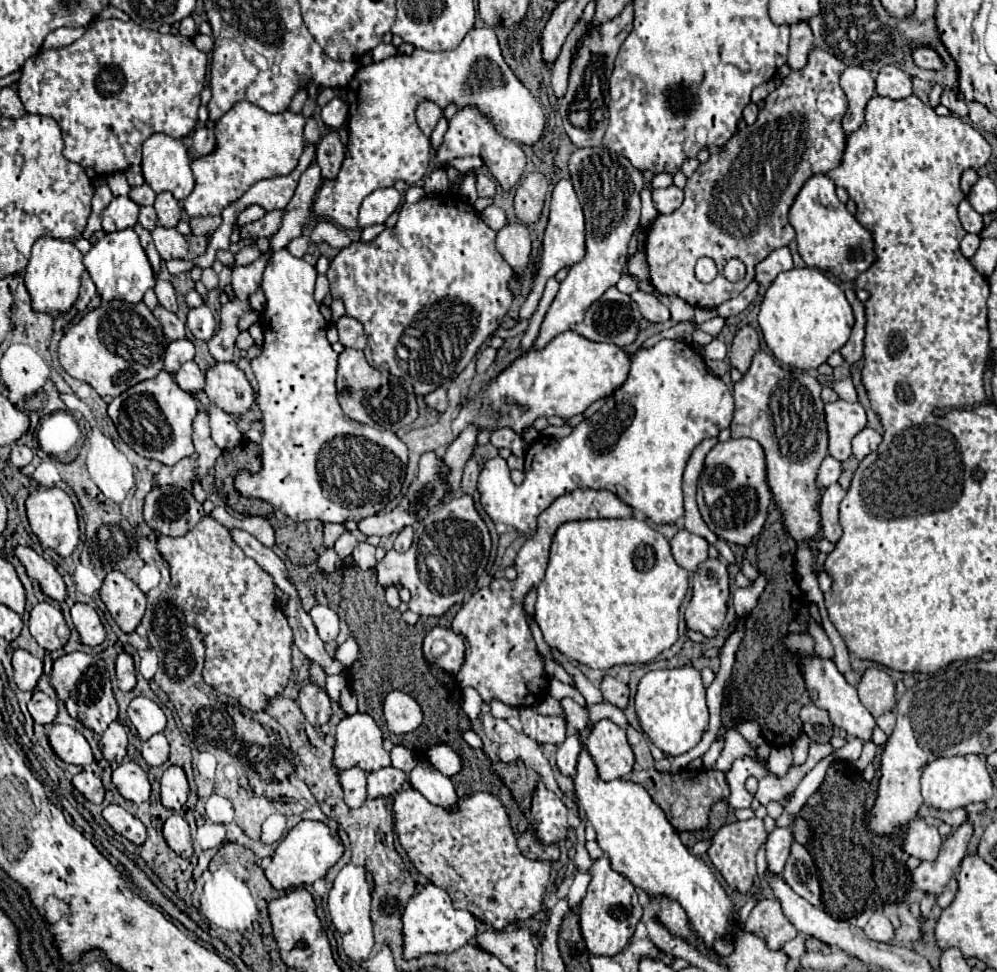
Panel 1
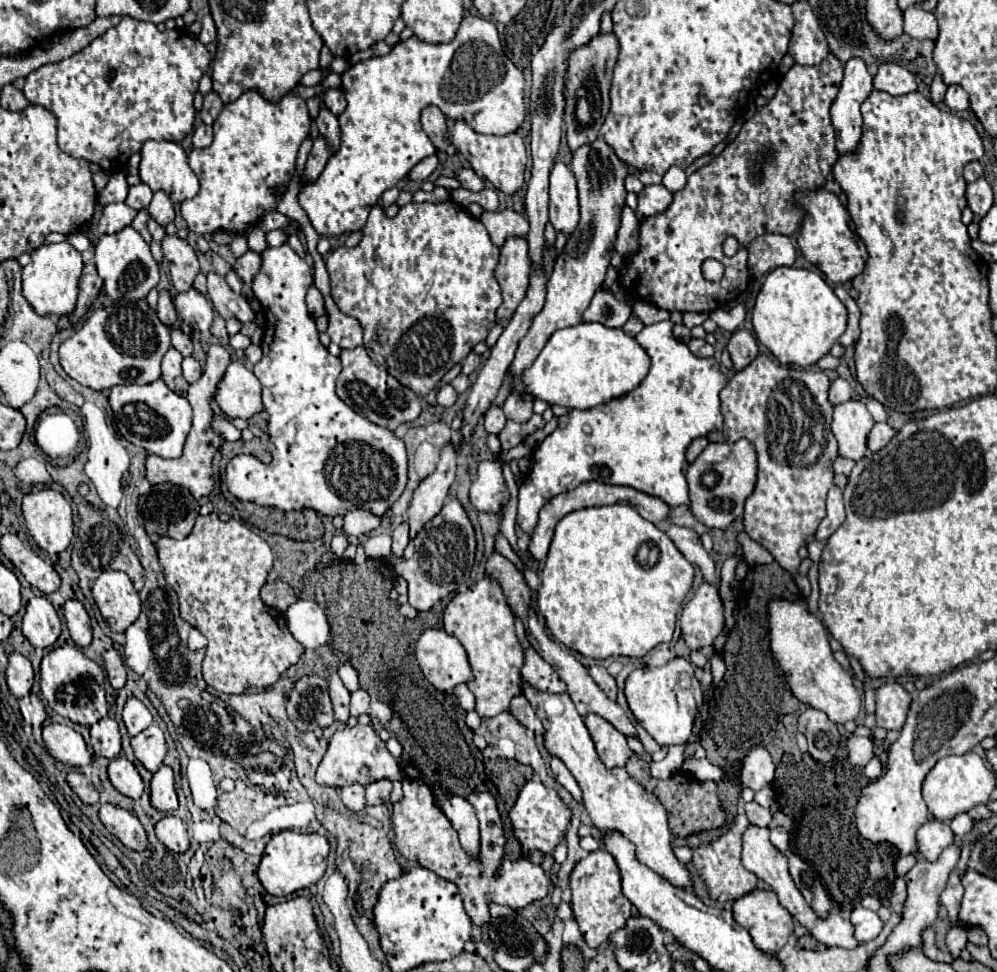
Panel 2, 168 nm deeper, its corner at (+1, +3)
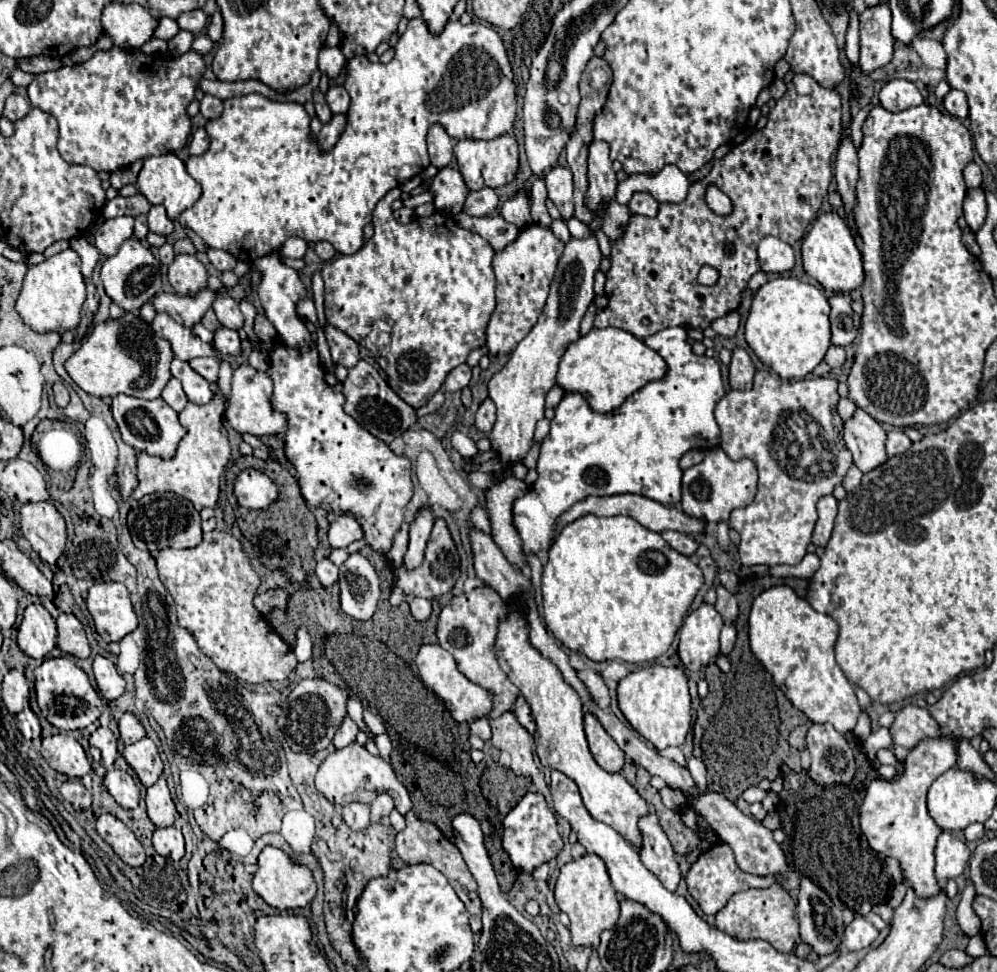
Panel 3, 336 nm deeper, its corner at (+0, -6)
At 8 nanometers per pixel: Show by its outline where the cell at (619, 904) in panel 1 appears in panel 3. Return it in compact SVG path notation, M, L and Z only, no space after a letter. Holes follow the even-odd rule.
M586 853L580 859L574 859L566 865L562 865L554 895L556 895L556 903L558 903L560 911L564 911L570 917L570 935L572 935L574 945L596 949L600 943L600 933L604 929L614 927L618 921L620 901L610 883L606 865L598 855Z

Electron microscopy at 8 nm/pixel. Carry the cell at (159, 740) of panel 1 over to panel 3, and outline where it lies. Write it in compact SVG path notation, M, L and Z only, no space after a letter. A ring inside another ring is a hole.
M144 737L138 743L132 743L124 749L126 763L136 771L138 779L144 787L150 787L156 783L156 779L162 775L162 759L158 755L158 749L152 739Z

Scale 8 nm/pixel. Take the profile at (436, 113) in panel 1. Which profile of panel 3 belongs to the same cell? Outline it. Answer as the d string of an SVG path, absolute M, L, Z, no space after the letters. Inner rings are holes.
M432 125L428 131L428 155L430 155L430 163L434 167L446 167L452 161L452 147L454 147L454 139L440 127L440 125Z

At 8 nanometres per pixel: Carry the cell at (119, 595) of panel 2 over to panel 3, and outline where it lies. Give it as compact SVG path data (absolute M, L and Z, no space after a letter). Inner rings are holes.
M96 583L90 587L86 607L94 619L98 635L106 641L120 641L138 627L130 593L122 583Z

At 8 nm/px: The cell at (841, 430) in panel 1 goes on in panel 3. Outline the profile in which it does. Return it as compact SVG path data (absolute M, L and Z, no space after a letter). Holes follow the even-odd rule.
M862 409L844 423L844 443L854 457L854 465L862 473L872 471L888 459L884 427Z

